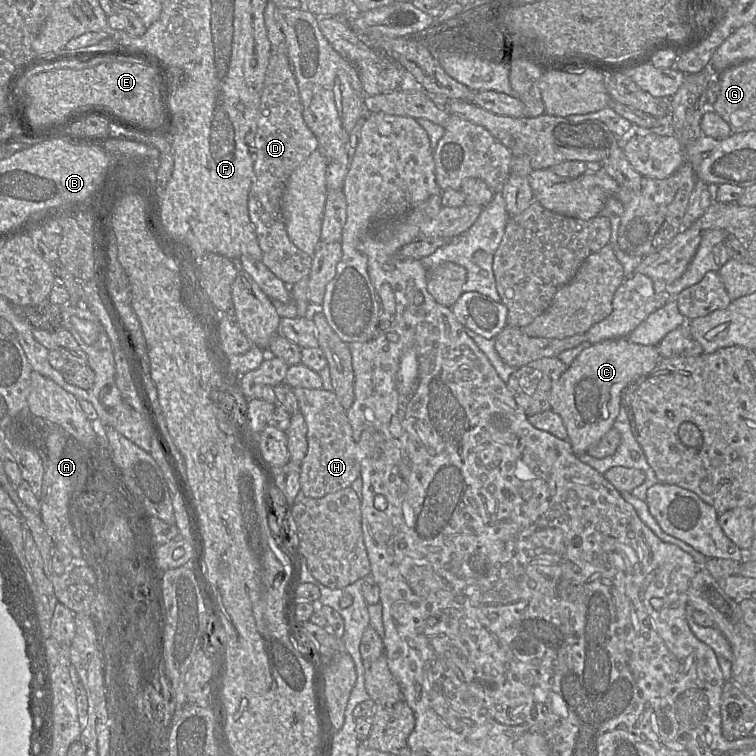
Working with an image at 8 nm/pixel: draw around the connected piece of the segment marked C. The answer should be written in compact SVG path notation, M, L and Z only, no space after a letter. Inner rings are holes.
M620 337L591 344L568 365L552 387L550 409L562 418L567 429L568 441L576 455L587 453L590 447L596 445L613 428L622 406L623 393L640 377L653 371L660 358L658 346L636 344L628 337Z

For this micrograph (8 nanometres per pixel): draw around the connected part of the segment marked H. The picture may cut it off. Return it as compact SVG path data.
M323 388L292 390L307 425L307 452L300 466L300 493L305 497L321 498L350 487L360 476L361 461L366 456L353 440L352 427L336 394Z

